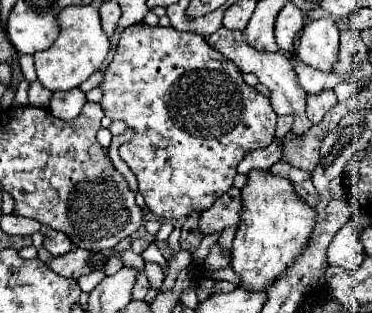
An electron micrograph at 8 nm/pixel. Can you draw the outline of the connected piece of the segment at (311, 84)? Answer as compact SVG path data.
M292 57L290 59L292 65L294 65L294 73L296 73L296 79L298 79L298 85L306 91L306 93L318 93L322 89L332 89L336 87L340 81L349 80L355 81L355 73L345 73L343 75L336 75L336 73L324 73L324 71L318 71L310 65L306 65L304 61Z

